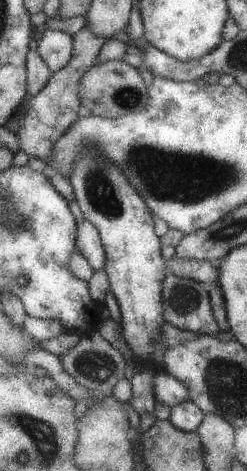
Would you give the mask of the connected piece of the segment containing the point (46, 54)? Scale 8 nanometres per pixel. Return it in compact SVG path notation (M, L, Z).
M44 29L35 40L37 42L35 52L51 74L60 71L71 59L73 41L67 33Z

